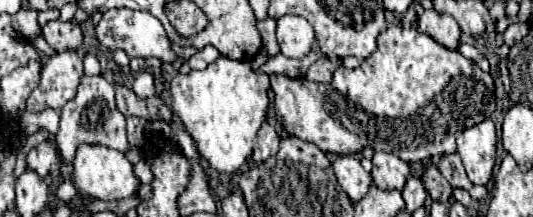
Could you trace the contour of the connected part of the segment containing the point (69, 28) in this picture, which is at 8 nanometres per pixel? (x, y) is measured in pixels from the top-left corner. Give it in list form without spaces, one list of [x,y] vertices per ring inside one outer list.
[[[52,20],[52,22],[44,24],[42,36],[56,52],[78,50],[82,46],[82,30],[76,20],[72,20],[72,22]]]

